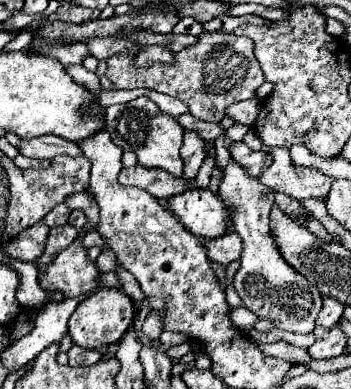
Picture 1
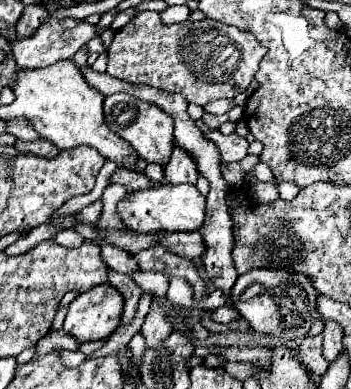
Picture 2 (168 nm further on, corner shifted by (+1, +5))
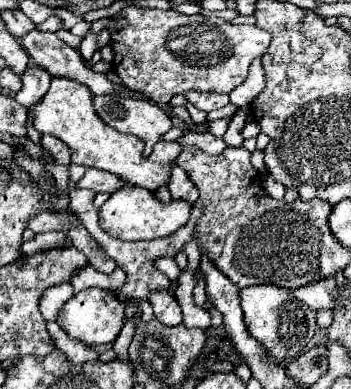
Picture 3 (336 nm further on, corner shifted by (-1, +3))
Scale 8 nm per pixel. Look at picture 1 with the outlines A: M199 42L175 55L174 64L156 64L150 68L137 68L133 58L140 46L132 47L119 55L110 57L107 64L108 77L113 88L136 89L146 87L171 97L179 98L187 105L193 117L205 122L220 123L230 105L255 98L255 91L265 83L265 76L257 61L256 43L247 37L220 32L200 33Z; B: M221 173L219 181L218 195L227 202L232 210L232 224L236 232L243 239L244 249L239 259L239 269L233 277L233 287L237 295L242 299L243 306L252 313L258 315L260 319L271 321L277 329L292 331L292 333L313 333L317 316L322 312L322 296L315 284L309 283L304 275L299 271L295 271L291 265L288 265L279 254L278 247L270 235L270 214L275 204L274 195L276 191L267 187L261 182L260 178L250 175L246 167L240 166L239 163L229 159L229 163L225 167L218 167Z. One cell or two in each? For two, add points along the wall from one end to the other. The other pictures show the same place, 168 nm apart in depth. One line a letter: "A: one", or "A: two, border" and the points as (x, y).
A: one
B: one

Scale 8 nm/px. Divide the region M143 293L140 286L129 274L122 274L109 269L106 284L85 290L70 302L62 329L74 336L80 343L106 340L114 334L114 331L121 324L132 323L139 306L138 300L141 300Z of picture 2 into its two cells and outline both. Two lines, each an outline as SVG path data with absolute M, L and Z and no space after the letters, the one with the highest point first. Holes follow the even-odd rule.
M109 269L108 282L113 286L118 293L122 294L124 309L121 317L121 324L130 324L136 315L139 301L143 295L143 291L136 284L135 280L129 274L122 274L120 272Z
M102 284L79 293L68 306L66 318L64 318L65 330L74 336L80 343L106 340L121 325L121 317L124 309L122 294L118 293L110 284Z

